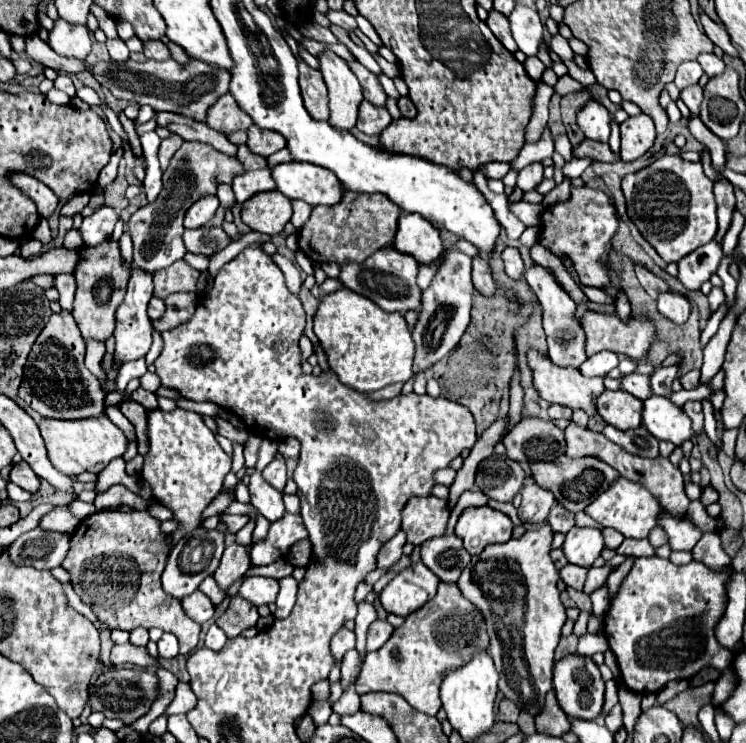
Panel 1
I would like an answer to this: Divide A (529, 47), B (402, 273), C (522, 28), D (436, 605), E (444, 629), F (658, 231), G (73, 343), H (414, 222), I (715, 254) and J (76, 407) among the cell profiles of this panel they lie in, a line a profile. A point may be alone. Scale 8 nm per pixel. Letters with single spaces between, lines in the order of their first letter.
A C
B
D E
F
G J
H
I

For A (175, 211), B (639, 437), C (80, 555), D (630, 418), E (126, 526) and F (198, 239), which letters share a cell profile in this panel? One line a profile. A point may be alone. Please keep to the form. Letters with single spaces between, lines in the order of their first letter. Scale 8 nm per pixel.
A
B
C E
D
F

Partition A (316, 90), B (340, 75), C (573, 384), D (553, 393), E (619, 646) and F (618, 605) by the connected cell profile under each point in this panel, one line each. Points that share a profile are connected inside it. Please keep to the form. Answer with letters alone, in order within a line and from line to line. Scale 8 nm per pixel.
A
B
C D
E F

